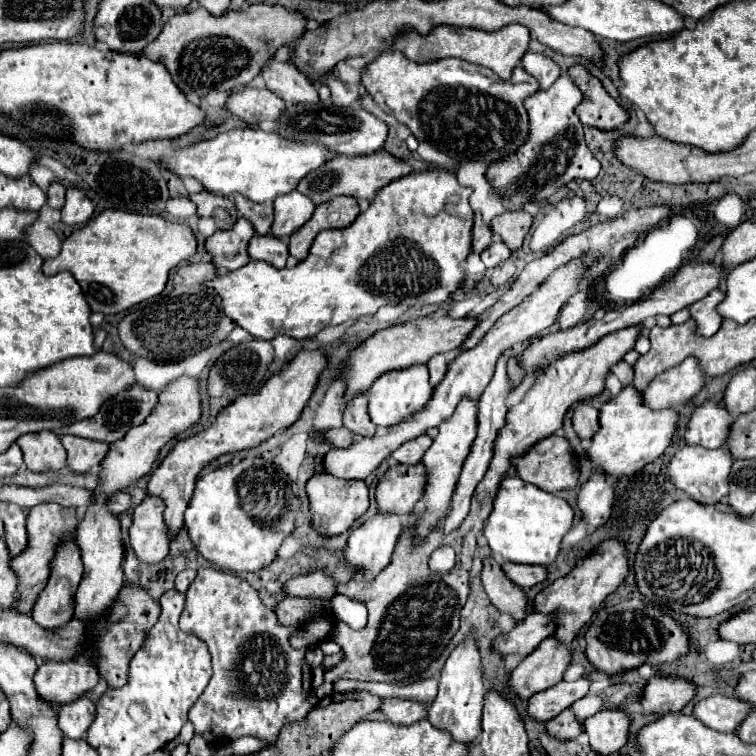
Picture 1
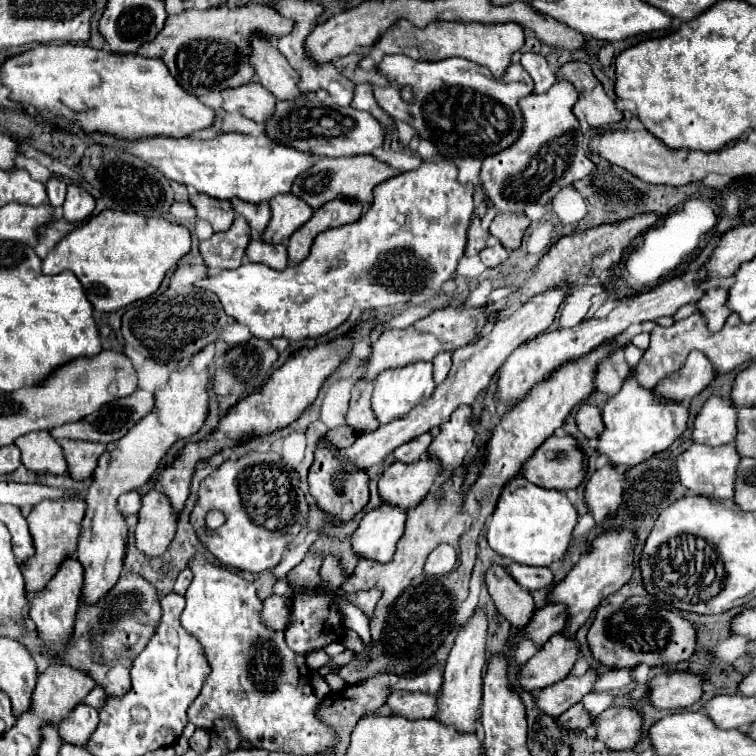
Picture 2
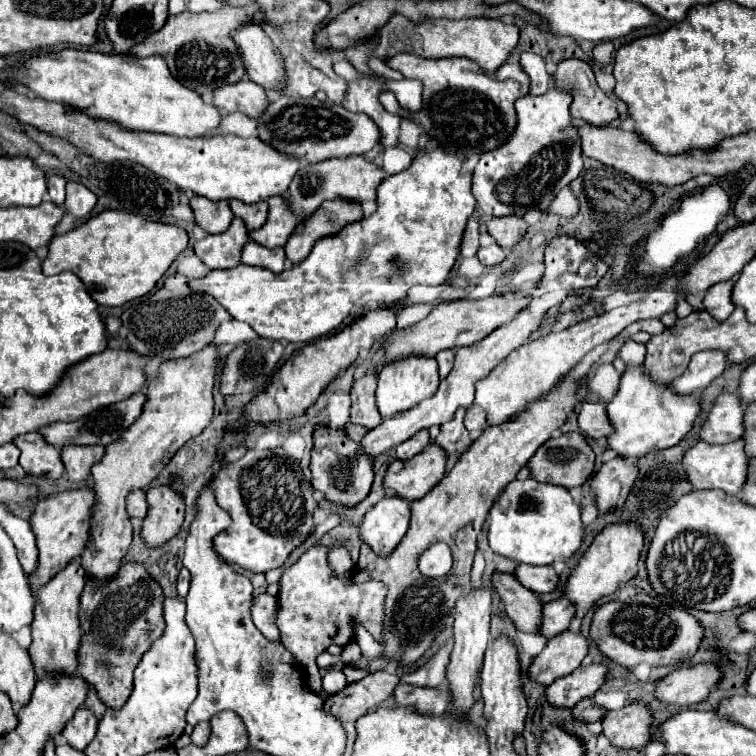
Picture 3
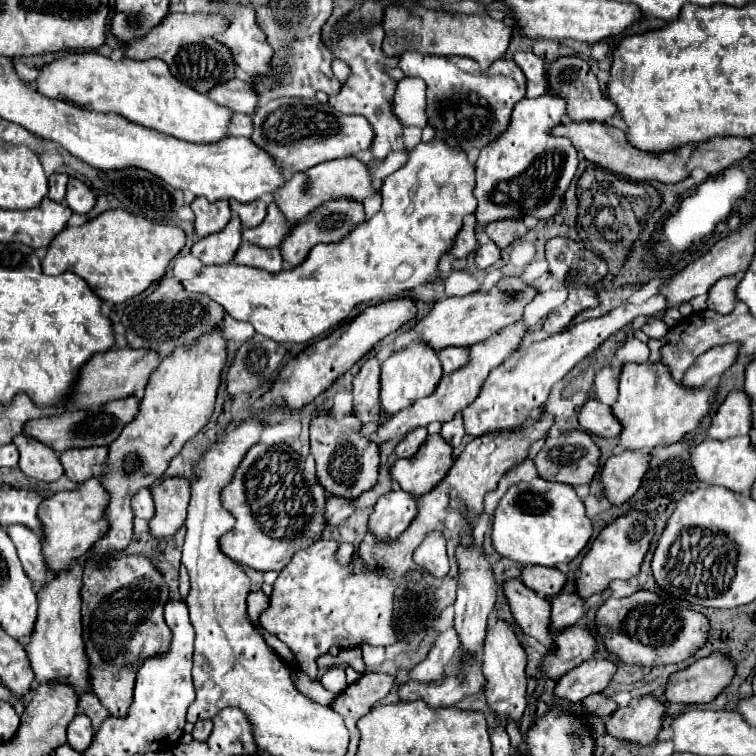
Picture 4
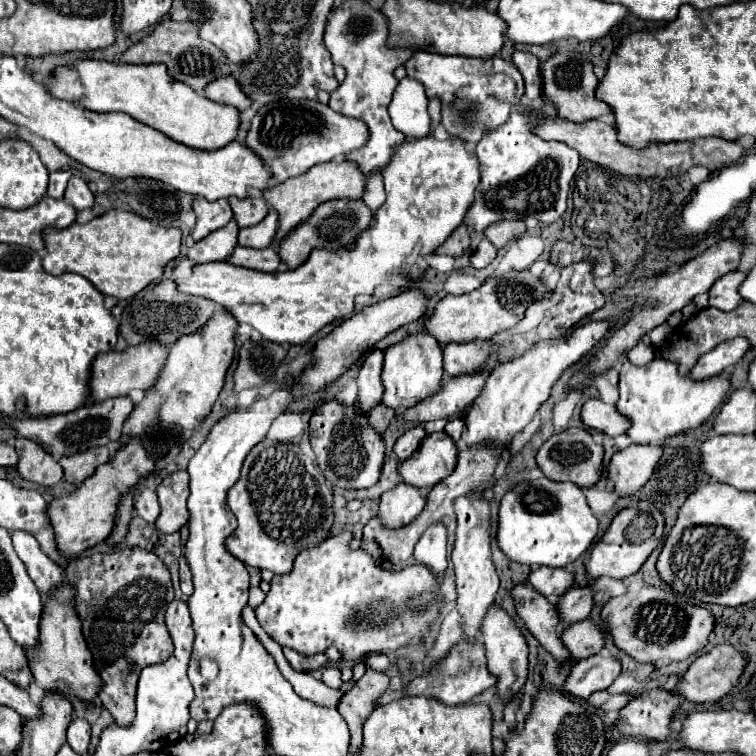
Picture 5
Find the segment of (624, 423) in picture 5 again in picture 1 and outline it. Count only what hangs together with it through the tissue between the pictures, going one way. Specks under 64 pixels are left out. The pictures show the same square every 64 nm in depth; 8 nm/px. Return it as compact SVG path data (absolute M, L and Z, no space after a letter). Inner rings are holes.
M578 404L576 410L574 410L574 416L572 416L572 424L574 424L576 434L582 440L592 438L600 428L598 410L594 406L590 406L590 404Z

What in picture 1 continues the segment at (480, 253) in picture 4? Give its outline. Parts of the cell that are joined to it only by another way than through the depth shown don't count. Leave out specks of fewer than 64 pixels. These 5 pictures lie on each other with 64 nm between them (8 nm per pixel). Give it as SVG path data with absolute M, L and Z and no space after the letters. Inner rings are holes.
M498 240L498 242L492 242L492 244L480 254L482 262L486 264L486 268L494 268L494 266L498 266L500 262L508 260L508 256L510 256L510 248L504 246L500 240Z

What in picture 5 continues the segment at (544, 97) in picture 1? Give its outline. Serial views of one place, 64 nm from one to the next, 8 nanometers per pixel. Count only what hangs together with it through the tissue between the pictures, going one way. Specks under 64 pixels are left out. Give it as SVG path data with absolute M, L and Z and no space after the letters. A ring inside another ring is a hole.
M542 110L528 114L512 112L506 124L484 134L476 146L476 156L482 164L482 180L476 188L472 206L466 212L470 228L484 232L498 220L524 220L534 216L544 224L556 222L566 210L570 182L578 170L580 156L562 142L546 142L534 130L536 116L546 116Z

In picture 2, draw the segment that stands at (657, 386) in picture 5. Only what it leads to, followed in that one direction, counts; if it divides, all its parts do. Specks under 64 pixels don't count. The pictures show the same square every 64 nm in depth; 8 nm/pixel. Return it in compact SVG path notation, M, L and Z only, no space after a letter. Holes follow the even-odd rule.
M630 374L624 380L620 392L606 402L606 406L602 408L602 416L606 430L600 434L598 452L606 454L610 462L620 468L632 468L648 460L650 456L664 452L676 438L680 438L688 428L690 410L686 404L658 398L654 390L640 386L636 376Z

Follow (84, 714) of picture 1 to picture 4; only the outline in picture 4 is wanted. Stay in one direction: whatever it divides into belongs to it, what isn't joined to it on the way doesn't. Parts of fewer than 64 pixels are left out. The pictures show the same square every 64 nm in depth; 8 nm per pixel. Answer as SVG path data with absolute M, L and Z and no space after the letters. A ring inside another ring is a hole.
M78 714L70 724L68 724L68 744L76 750L76 752L84 752L90 742L92 742L92 724L90 724L90 718L84 716L84 714Z

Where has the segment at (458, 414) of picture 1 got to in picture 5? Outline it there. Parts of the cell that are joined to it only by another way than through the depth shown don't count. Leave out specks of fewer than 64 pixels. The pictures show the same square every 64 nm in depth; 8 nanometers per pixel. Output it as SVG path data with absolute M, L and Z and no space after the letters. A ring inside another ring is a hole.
M452 418L452 420L446 424L446 434L452 436L454 442L458 442L458 440L460 440L460 434L462 434L462 428L464 428L462 420L460 420L460 418Z

